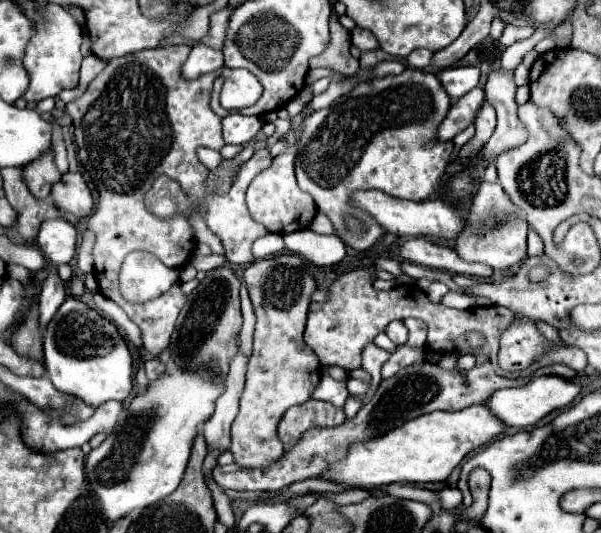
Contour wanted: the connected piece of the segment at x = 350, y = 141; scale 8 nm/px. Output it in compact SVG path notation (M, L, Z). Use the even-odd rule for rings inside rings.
M405 68L399 76L359 82L329 108L305 118L305 132L299 142L301 152L295 162L297 182L303 192L315 198L319 210L331 220L335 236L339 236L345 246L361 252L385 236L385 230L375 218L353 208L353 192L381 190L395 198L421 202L441 186L451 162L453 142L439 142L435 134L449 108L451 98L435 74ZM353 214L365 222L361 236L345 228L345 218Z

